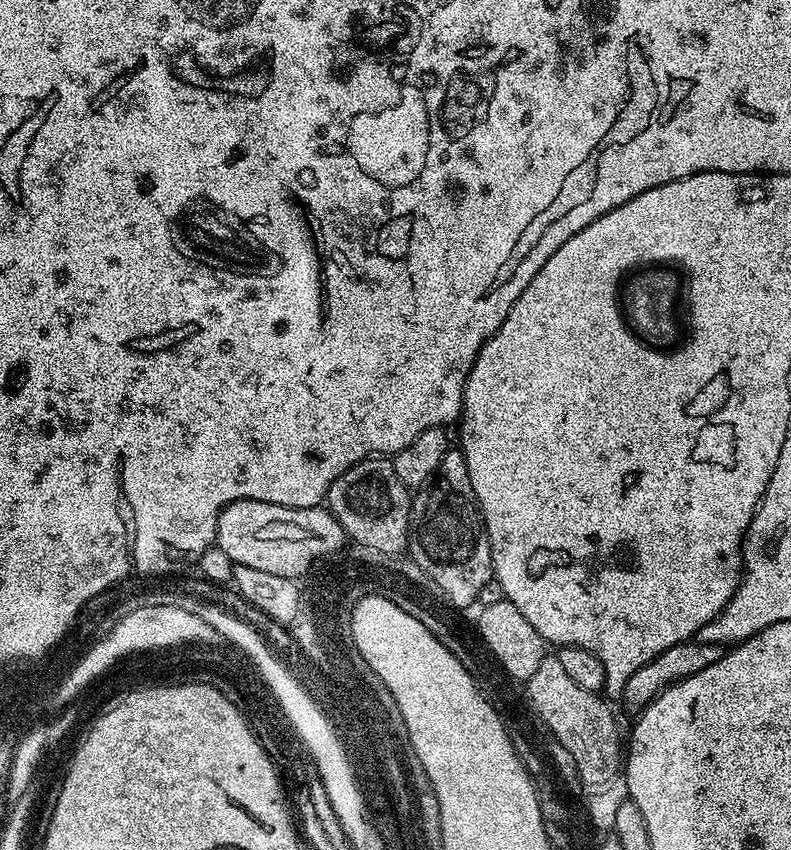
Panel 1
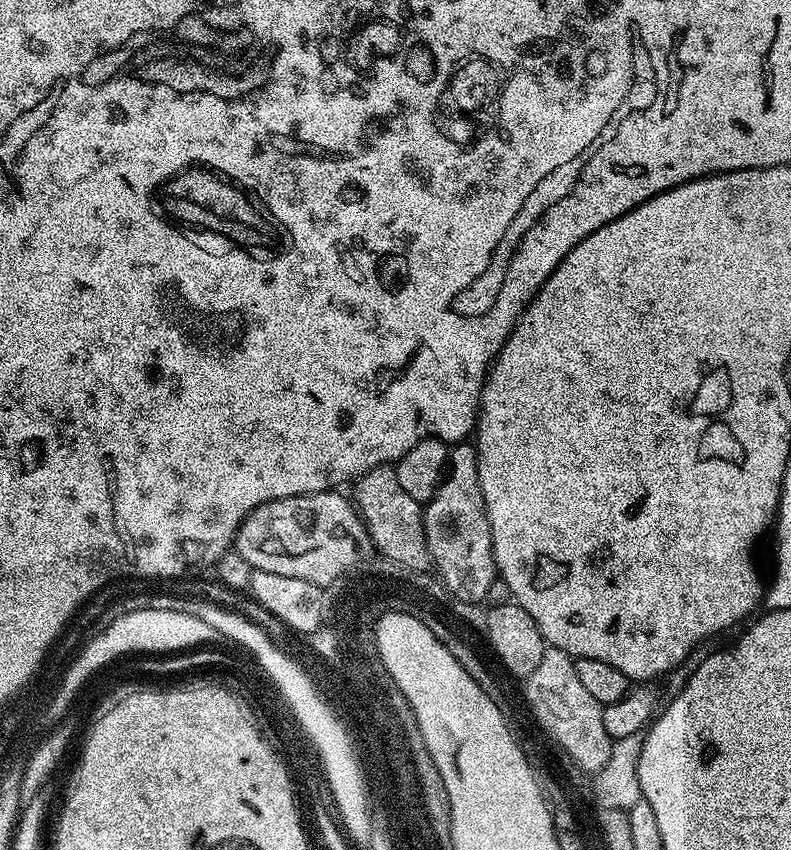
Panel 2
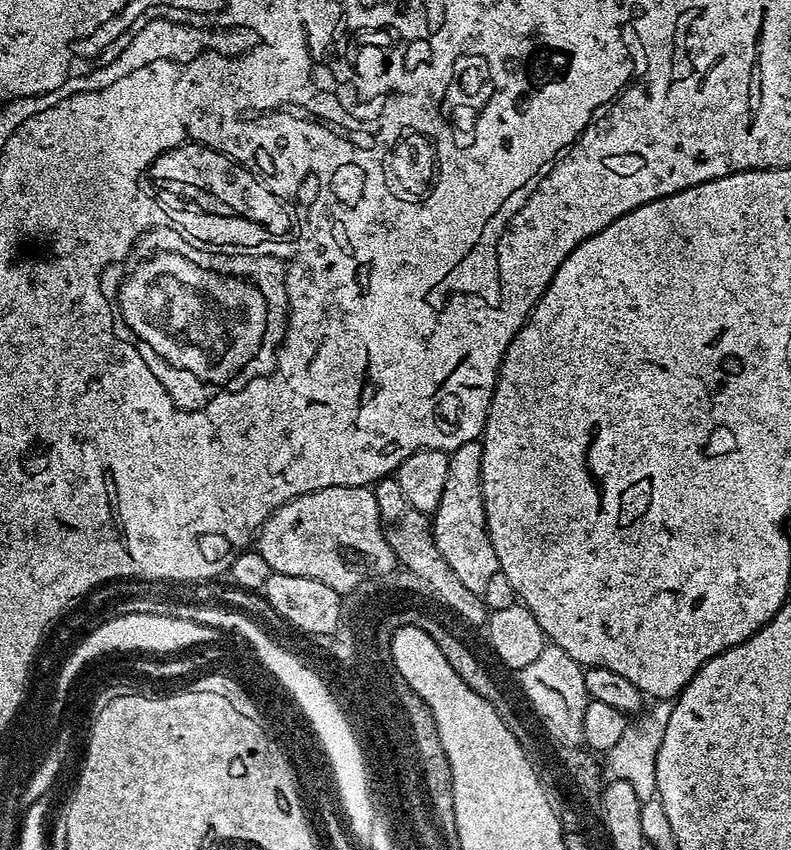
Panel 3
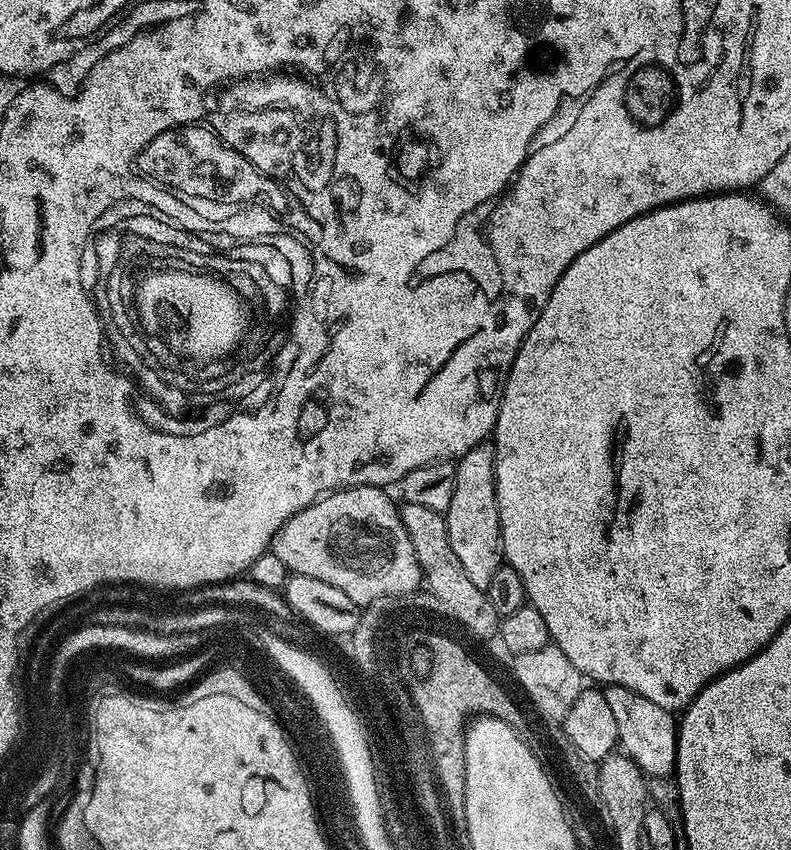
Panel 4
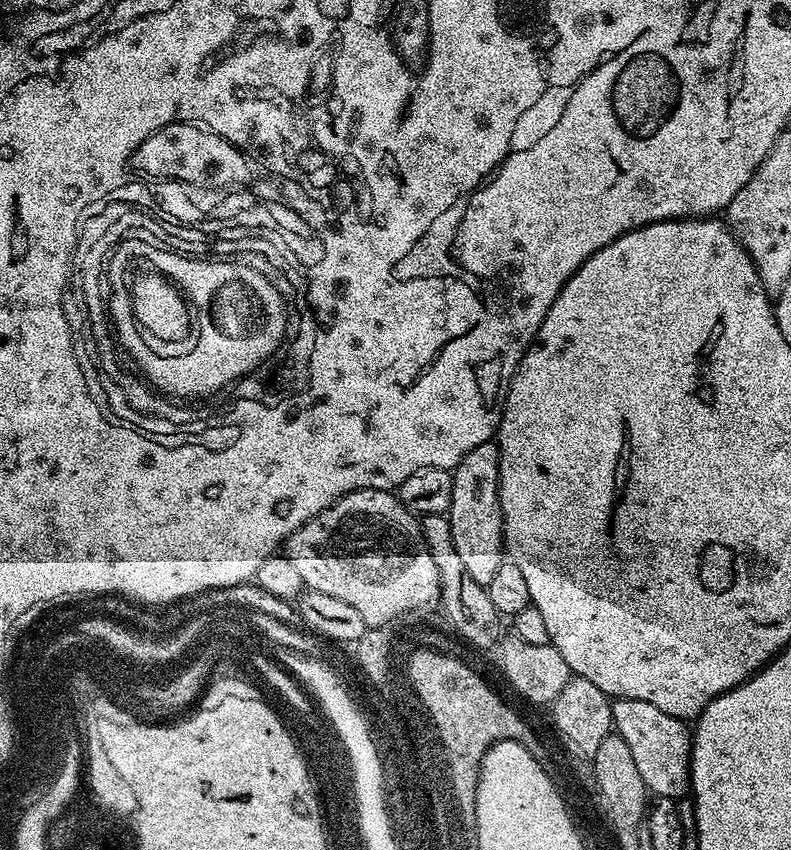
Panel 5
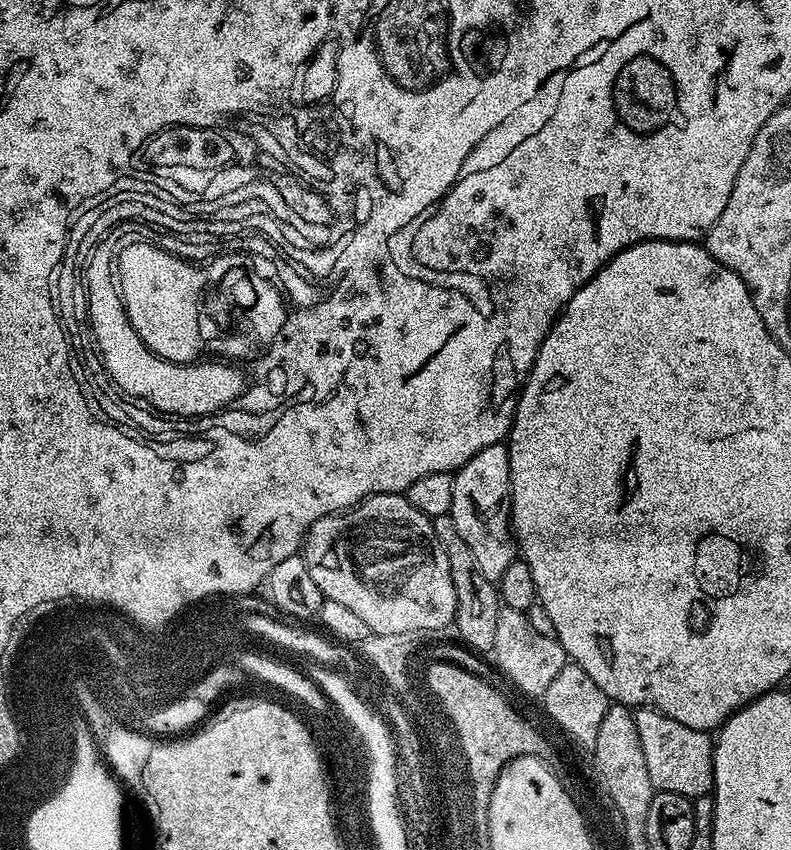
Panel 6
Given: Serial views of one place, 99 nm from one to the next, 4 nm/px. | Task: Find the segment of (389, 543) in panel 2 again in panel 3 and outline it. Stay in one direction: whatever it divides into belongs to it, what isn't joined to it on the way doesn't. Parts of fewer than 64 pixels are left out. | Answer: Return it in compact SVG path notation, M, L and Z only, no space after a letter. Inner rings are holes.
M395 478L377 480L374 491L384 537L386 542L390 542L390 548L394 550L399 567L422 578L424 588L437 601L452 608L465 625L466 623L483 625L488 619L489 611L484 607L481 593L466 590L466 586L462 586L462 581L454 575L454 570L450 570L446 558L442 558L442 554L438 554L431 519L425 513L414 510L414 506L410 506L406 494L402 494L402 486L398 486Z

